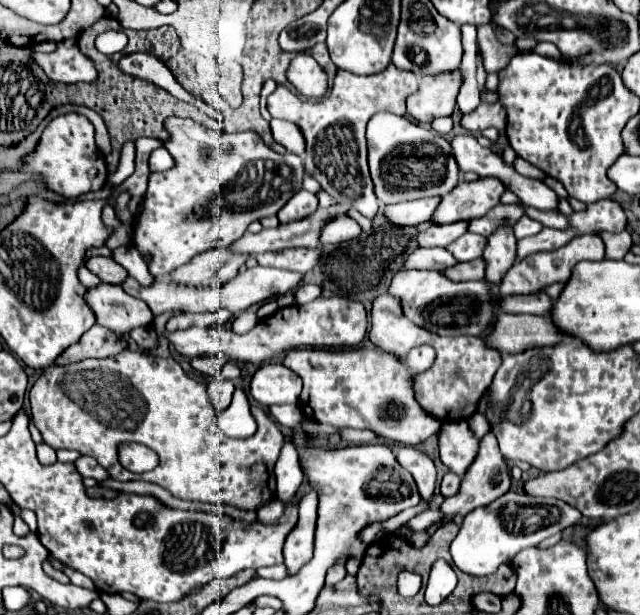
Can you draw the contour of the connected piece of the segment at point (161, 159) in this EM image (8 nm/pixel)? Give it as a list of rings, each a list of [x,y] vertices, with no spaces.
[[[165,147],[155,149],[155,151],[151,153],[151,157],[149,157],[149,171],[151,171],[151,173],[167,171],[171,165],[173,165],[173,161],[171,161],[171,155],[169,155],[169,151],[167,151]]]

